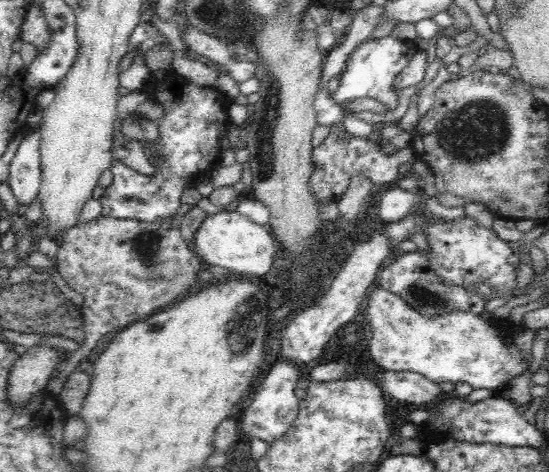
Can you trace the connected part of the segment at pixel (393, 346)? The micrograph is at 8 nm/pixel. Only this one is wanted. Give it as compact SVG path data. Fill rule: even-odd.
M381 286L371 292L371 296L366 302L367 322L373 332L369 342L369 352L371 352L373 362L385 371L413 371L422 374L435 384L439 384L439 382L456 383L464 380L472 388L493 388L497 394L504 395L509 389L507 385L509 380L526 369L523 358L515 345L505 347L503 341L501 341L504 332L514 333L519 328L508 323L506 319L498 320L500 327L503 329L502 332L498 332L493 324L483 321L480 315L469 312L457 310L438 317L425 317Z

